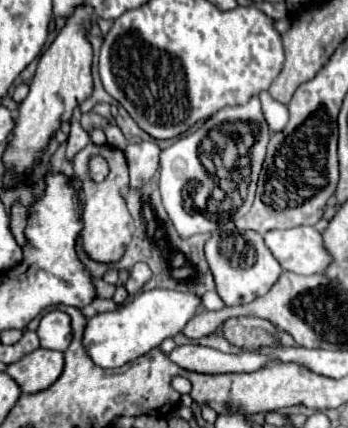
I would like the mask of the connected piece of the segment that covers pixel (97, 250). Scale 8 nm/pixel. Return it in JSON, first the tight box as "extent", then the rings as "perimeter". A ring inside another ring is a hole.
{"extent":[73,144,135,264],"perimeter":[[[87,144],[73,162],[75,168],[75,178],[81,182],[81,202],[83,202],[83,230],[81,230],[81,242],[85,254],[101,264],[113,264],[123,258],[125,252],[125,242],[131,240],[135,224],[133,218],[125,206],[125,200],[121,198],[121,188],[129,184],[129,174],[127,174],[127,162],[121,150],[109,148],[109,146],[95,146]],[[93,156],[101,156],[109,164],[109,176],[103,182],[91,182],[89,176],[89,160]]]}

